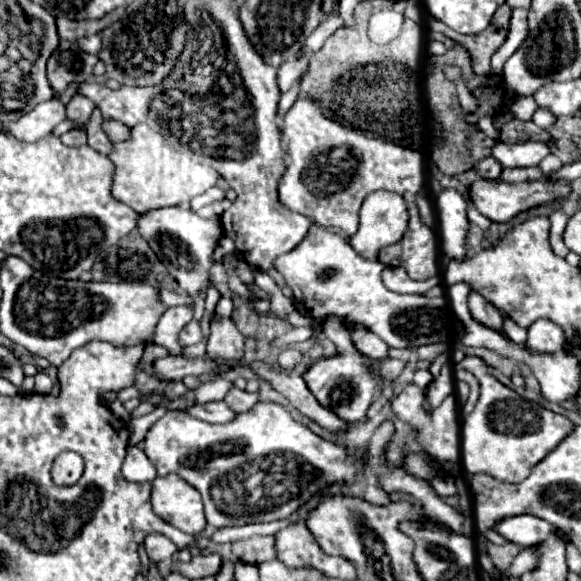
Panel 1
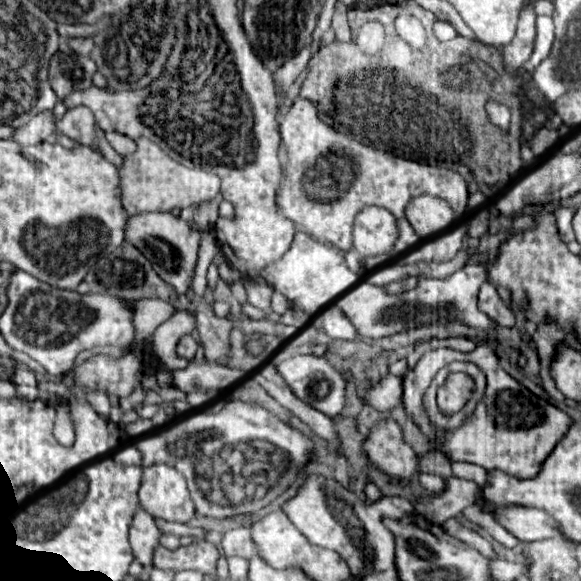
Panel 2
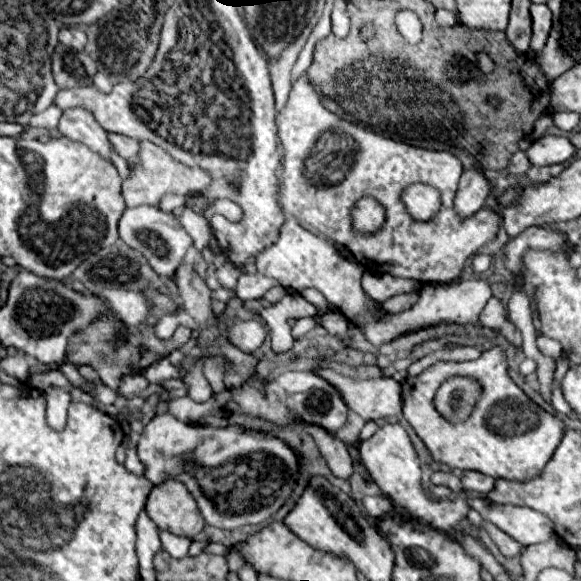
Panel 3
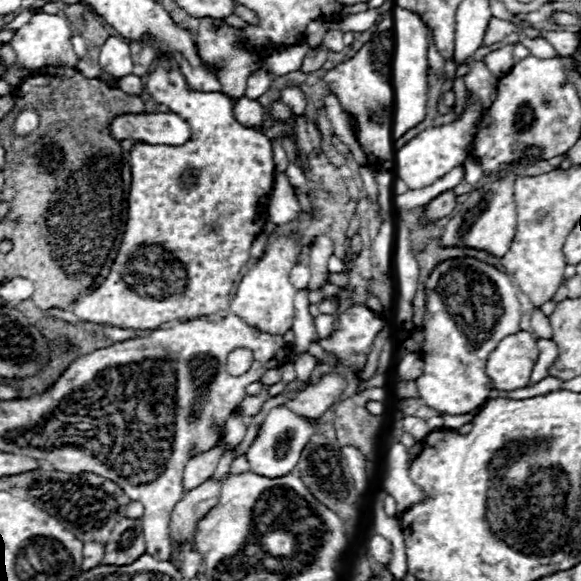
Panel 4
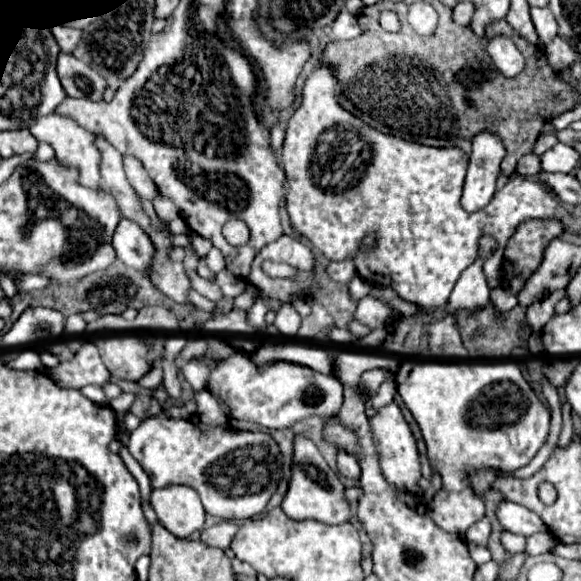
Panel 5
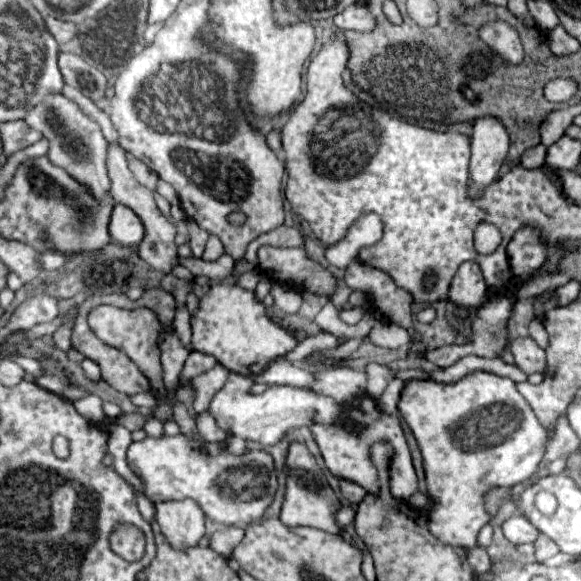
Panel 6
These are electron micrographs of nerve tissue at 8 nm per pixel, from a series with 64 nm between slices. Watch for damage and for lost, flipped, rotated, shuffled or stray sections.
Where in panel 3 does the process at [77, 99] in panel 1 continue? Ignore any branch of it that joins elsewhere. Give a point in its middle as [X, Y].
[77, 123]

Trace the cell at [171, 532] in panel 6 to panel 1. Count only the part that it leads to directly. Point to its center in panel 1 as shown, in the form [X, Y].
[181, 506]

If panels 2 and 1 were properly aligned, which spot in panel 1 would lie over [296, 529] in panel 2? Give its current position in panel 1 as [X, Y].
[309, 539]

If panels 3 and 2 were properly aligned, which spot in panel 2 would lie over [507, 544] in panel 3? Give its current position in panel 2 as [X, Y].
[505, 541]

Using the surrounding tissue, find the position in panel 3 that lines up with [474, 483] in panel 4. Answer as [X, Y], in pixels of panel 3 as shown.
[62, 458]

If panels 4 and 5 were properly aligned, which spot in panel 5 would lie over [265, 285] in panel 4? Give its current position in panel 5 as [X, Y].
[304, 271]

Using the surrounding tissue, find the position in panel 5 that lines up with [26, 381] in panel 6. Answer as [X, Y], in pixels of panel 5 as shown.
[26, 363]

